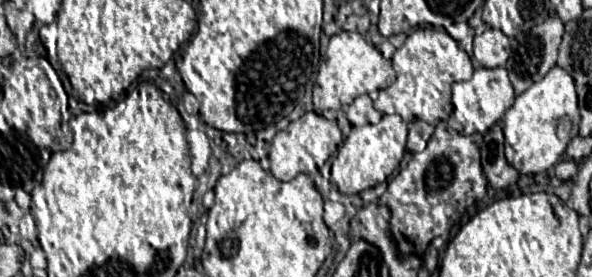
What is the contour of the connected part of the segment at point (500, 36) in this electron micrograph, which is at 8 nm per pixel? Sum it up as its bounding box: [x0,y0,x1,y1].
[474,29,510,67]

